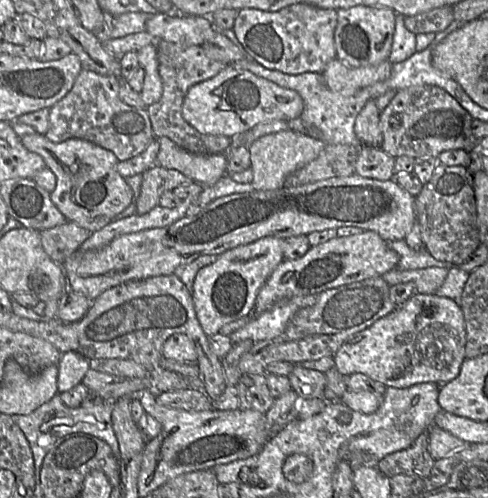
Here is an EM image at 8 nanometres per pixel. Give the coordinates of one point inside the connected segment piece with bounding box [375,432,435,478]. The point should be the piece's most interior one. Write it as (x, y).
(415, 460)

